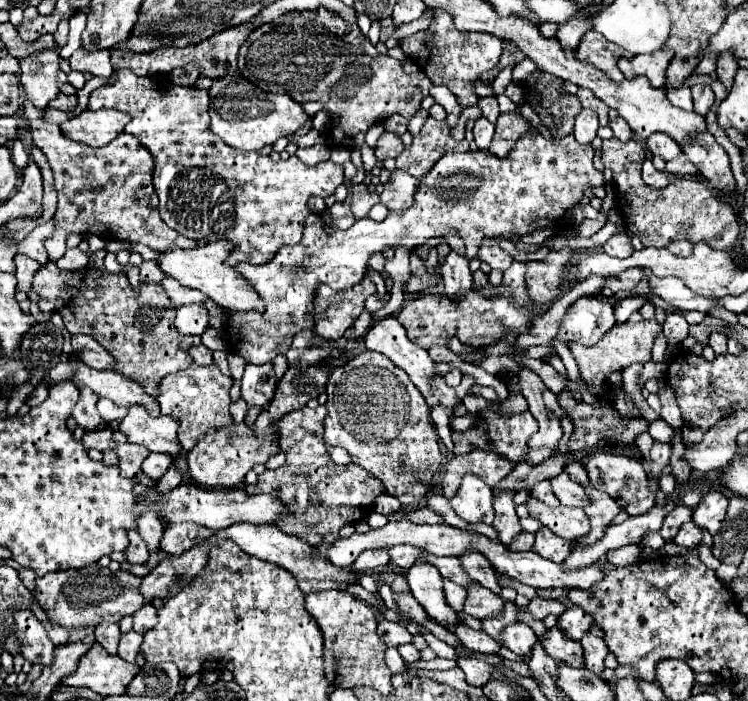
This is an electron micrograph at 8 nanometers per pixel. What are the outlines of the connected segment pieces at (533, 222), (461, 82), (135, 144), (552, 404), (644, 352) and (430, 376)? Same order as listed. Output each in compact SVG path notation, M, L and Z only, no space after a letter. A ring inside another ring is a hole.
M531 130L523 134L515 148L509 152L507 158L497 158L489 150L477 150L477 152L463 152L463 154L449 154L443 156L419 182L419 188L415 192L413 206L403 214L389 214L383 222L375 222L369 218L357 220L349 230L333 230L331 234L323 232L321 220L317 214L309 214L305 220L305 234L299 244L285 246L277 256L263 266L251 266L251 264L239 264L237 270L253 282L255 292L261 296L261 300L267 306L265 314L259 312L243 312L243 320L237 326L237 334L231 334L233 350L241 354L247 362L253 364L267 364L275 356L285 354L291 348L291 342L299 330L313 330L313 288L321 282L327 282L327 286L333 288L349 288L355 286L367 268L367 260L373 252L383 252L385 248L397 248L403 246L407 250L413 250L421 246L427 238L439 238L449 230L455 230L467 246L469 260L479 258L479 246L483 238L497 238L503 234L517 234L527 236L535 230L551 228L559 236L561 232L571 230L569 222L569 210L581 202L587 188L603 186L603 174L593 166L593 148L591 144L577 144L573 134L565 136L563 140L557 138L545 138L543 134Z
M434 9L434 13L435 18L431 28L421 32L421 36L415 34L405 38L401 48L411 60L421 60L417 64L433 80L433 84L449 86L449 90L457 96L461 106L475 106L477 94L473 92L473 82L479 78L481 72L487 72L497 66L499 56L503 52L503 42L483 32L459 32L449 12Z
M23 104L23 118L31 124L31 132L33 132L33 142L41 148L41 152L47 156L49 166L53 170L55 176L55 190L59 194L59 204L57 204L57 212L53 216L55 220L55 230L53 234L45 240L45 248L49 252L51 260L59 260L65 254L65 240L69 234L95 234L101 236L103 240L129 240L129 242L141 242L147 244L153 250L159 252L171 252L175 248L183 248L183 250L191 250L197 248L195 240L189 240L181 234L177 234L175 230L171 230L159 216L159 198L157 192L153 188L153 166L155 166L155 158L149 154L149 150L139 142L137 136L133 134L119 134L115 140L111 140L111 144L103 146L103 148L91 148L79 142L71 142L69 138L63 136L63 132L59 130L57 124L49 124L47 120L43 120L43 110L33 108L33 104Z
M521 368L517 376L521 394L529 402L529 410L539 422L537 434L527 440L527 462L537 466L551 456L551 450L561 440L563 430L559 420L561 416L565 416L565 410L561 410L557 396L541 382L541 378L533 370Z
M633 312L629 316L627 322L623 324L615 324L595 346L585 346L570 342L569 348L573 358L577 360L577 366L579 366L579 374L581 378L595 386L595 388L601 388L601 386L611 386L609 384L609 376L611 372L621 372L625 366L631 366L635 362L649 362L651 360L651 348L653 348L653 340L655 340L655 334L659 332L659 322L657 320L645 320L639 312Z
M387 316L387 318L375 322L375 324L367 330L367 334L365 334L365 348L385 354L395 366L403 368L403 370L407 372L407 376L413 380L413 384L419 388L419 392L425 396L425 400L427 400L429 406L457 408L459 400L457 400L457 396L455 396L455 390L453 390L451 386L447 386L447 384L445 384L445 378L435 372L435 362L429 358L427 350L419 348L415 342L411 342L411 340L407 338L405 328L399 324L399 320L397 320L395 316Z

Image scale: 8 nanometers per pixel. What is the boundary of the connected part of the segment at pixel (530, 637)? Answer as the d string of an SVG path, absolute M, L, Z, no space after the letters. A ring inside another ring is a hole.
M515 622L501 632L501 646L505 646L507 650L519 656L527 656L535 646L535 642L537 642L535 632L521 622Z

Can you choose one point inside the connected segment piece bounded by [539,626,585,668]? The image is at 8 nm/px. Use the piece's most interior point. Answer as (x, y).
(556, 644)

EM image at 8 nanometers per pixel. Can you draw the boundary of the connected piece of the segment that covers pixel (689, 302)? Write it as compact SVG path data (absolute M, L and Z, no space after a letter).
M649 276L649 288L651 288L653 296L659 296L669 306L675 306L675 308L681 308L681 310L697 310L697 312L705 314L705 312L709 312L709 308L719 306L717 300L713 300L713 298L703 298L703 296L693 294L677 278Z

